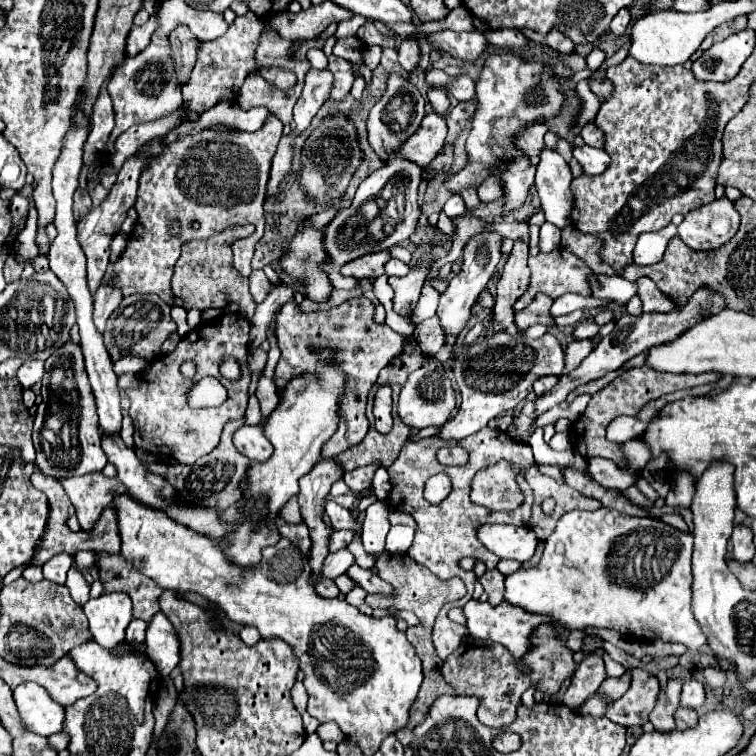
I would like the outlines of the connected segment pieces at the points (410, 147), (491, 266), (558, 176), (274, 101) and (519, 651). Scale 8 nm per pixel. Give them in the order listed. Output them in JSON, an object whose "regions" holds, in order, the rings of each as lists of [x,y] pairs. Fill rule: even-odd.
{"regions":[[[[435,112],[427,114],[419,126],[419,130],[403,144],[401,152],[407,160],[427,166],[443,148],[447,136],[447,118]]],[[[485,232],[485,234],[477,234],[473,236],[467,246],[463,248],[463,266],[461,266],[461,272],[449,282],[449,286],[445,288],[445,292],[441,294],[441,300],[439,300],[439,308],[437,308],[437,316],[439,316],[439,322],[441,322],[441,328],[447,336],[447,342],[445,346],[449,350],[453,350],[459,334],[469,326],[469,320],[473,316],[473,304],[477,302],[477,296],[479,292],[487,286],[489,278],[493,276],[495,272],[495,266],[501,258],[501,236],[497,234],[491,234],[491,232]]],[[[543,148],[539,154],[535,190],[541,200],[541,208],[545,212],[547,222],[565,228],[571,214],[571,190],[569,184],[573,180],[567,162],[559,156],[557,150]]],[[[251,72],[245,78],[243,88],[239,90],[237,104],[243,110],[249,110],[253,106],[267,106],[283,124],[289,124],[293,118],[293,106],[295,100],[301,94],[303,84],[291,86],[291,90],[279,90],[277,86],[271,86],[267,80],[259,76],[259,72]]],[[[469,600],[465,606],[463,606],[463,612],[467,616],[467,628],[469,628],[469,634],[475,636],[475,638],[481,638],[481,640],[493,640],[497,644],[503,644],[515,658],[523,656],[527,652],[527,646],[529,646],[529,634],[533,632],[533,628],[537,624],[543,624],[543,622],[551,622],[557,626],[557,622],[553,618],[545,618],[545,616],[539,616],[539,614],[531,614],[531,612],[525,612],[521,610],[519,606],[513,606],[509,602],[503,602],[499,606],[491,606],[489,602],[481,602],[481,600]]]]}

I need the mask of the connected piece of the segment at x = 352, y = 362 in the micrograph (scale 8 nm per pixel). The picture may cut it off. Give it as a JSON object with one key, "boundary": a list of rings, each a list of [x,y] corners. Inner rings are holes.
{"boundary":[[[365,296],[351,298],[327,312],[325,310],[303,312],[295,300],[287,302],[275,314],[275,338],[277,338],[277,346],[281,350],[281,358],[275,368],[277,388],[283,388],[285,382],[299,376],[301,372],[315,370],[317,358],[313,354],[309,354],[309,350],[307,350],[309,346],[328,349],[330,348],[329,344],[333,345],[333,342],[337,342],[335,346],[342,348],[333,357],[324,356],[324,353],[319,356],[321,360],[335,360],[335,364],[343,372],[347,372],[347,388],[345,388],[345,396],[341,400],[341,410],[339,410],[339,414],[341,414],[339,428],[333,434],[333,438],[323,446],[323,456],[337,456],[343,450],[359,444],[363,440],[363,436],[367,434],[367,426],[369,426],[367,416],[365,416],[367,394],[373,388],[373,384],[377,382],[379,370],[383,366],[387,366],[395,358],[395,354],[399,354],[403,338],[397,332],[393,332],[387,324],[375,322],[375,304]],[[393,346],[399,346],[399,350],[395,350]],[[377,350],[379,350],[381,358],[377,358]]]}

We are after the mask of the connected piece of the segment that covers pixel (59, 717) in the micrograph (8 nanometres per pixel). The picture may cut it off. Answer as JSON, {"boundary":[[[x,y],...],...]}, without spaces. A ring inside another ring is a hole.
{"boundary":[[[23,682],[13,690],[13,698],[25,730],[31,730],[39,736],[61,732],[65,716],[63,706],[51,700],[43,686],[35,682]]]}

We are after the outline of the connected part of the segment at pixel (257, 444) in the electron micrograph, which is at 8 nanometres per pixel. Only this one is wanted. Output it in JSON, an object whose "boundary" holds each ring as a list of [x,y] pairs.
{"boundary":[[[241,426],[235,434],[233,434],[233,444],[235,448],[245,454],[249,460],[255,462],[265,462],[271,454],[273,454],[273,446],[271,442],[263,436],[261,426]]]}

